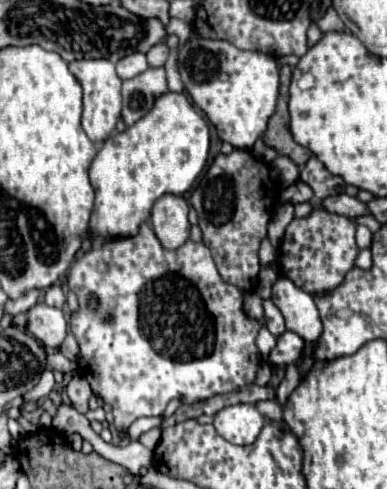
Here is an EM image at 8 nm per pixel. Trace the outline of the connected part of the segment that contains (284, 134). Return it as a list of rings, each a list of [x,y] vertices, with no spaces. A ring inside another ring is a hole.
[[[283,64],[281,66],[281,82],[279,82],[279,102],[277,110],[271,116],[271,122],[267,124],[267,130],[263,134],[263,142],[271,148],[275,148],[279,154],[289,156],[299,168],[305,166],[309,160],[311,152],[303,146],[299,146],[289,130],[289,112],[287,112],[287,102],[289,102],[289,80],[291,80],[291,66]]]

